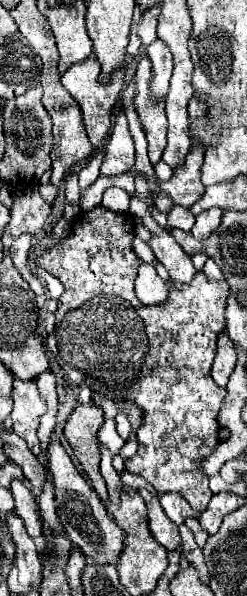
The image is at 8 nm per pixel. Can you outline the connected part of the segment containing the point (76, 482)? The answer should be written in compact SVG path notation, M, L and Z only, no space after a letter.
M51 442L49 446L49 472L53 476L55 484L55 502L57 502L57 516L69 534L71 542L91 558L93 564L105 566L115 564L119 560L119 552L125 546L125 532L115 524L115 520L109 516L107 508L101 504L95 490L87 484L87 480L77 472L73 466L69 454L63 450L61 444Z

